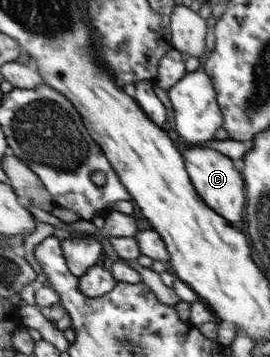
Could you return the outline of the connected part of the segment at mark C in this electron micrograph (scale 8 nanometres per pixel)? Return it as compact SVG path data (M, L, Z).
M194 144L194 148L192 145L188 145L183 154L189 178L205 205L213 211L217 211L228 222L240 220L242 210L244 210L244 182L242 182L242 176L236 167L237 164L234 164L233 161L230 162L231 159L227 156L218 154L218 151L202 148L196 144Z

